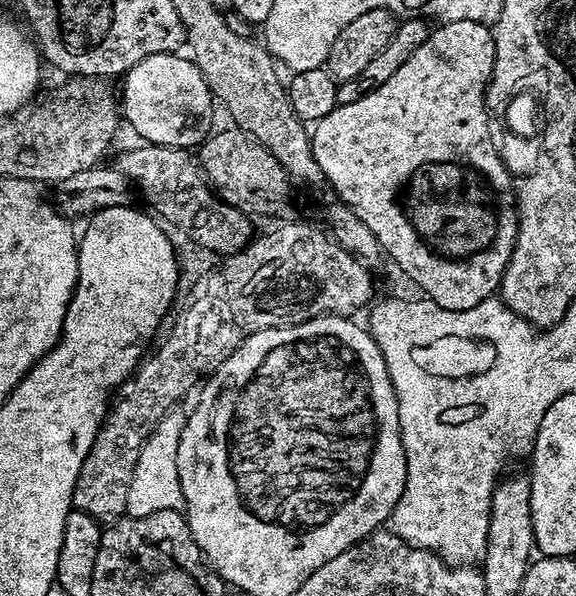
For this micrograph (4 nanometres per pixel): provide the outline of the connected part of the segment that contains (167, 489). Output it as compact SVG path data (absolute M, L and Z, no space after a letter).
M175 409L158 422L158 430L150 434L142 447L142 456L136 461L130 486L129 514L133 517L144 517L157 511L185 512L184 489L180 489L180 473L174 471L174 449L180 441L180 433L186 424L186 415Z

